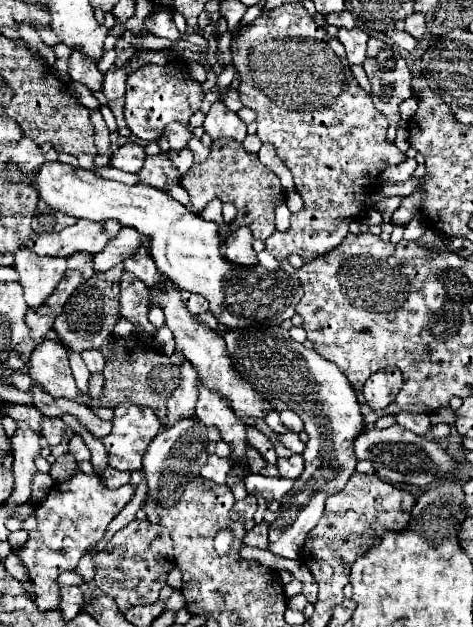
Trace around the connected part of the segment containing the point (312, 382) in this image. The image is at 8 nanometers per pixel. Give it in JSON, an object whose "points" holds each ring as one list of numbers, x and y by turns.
{"points":[[266,326,266,330,244,328,222,330,222,336,232,356,234,368,242,374,242,378,246,378,254,390,260,392,278,412,296,412,304,422,306,434,310,436,302,454,306,468,290,494,282,498,278,518,268,526,268,550,276,556,296,560,300,558,300,550,308,532,318,524,324,512,324,500,340,492,354,474,358,462,354,458,354,438,366,430,366,422,360,412,354,388,338,370,338,366,324,360,316,350,308,350,304,344,292,340,288,330,272,326]]}

